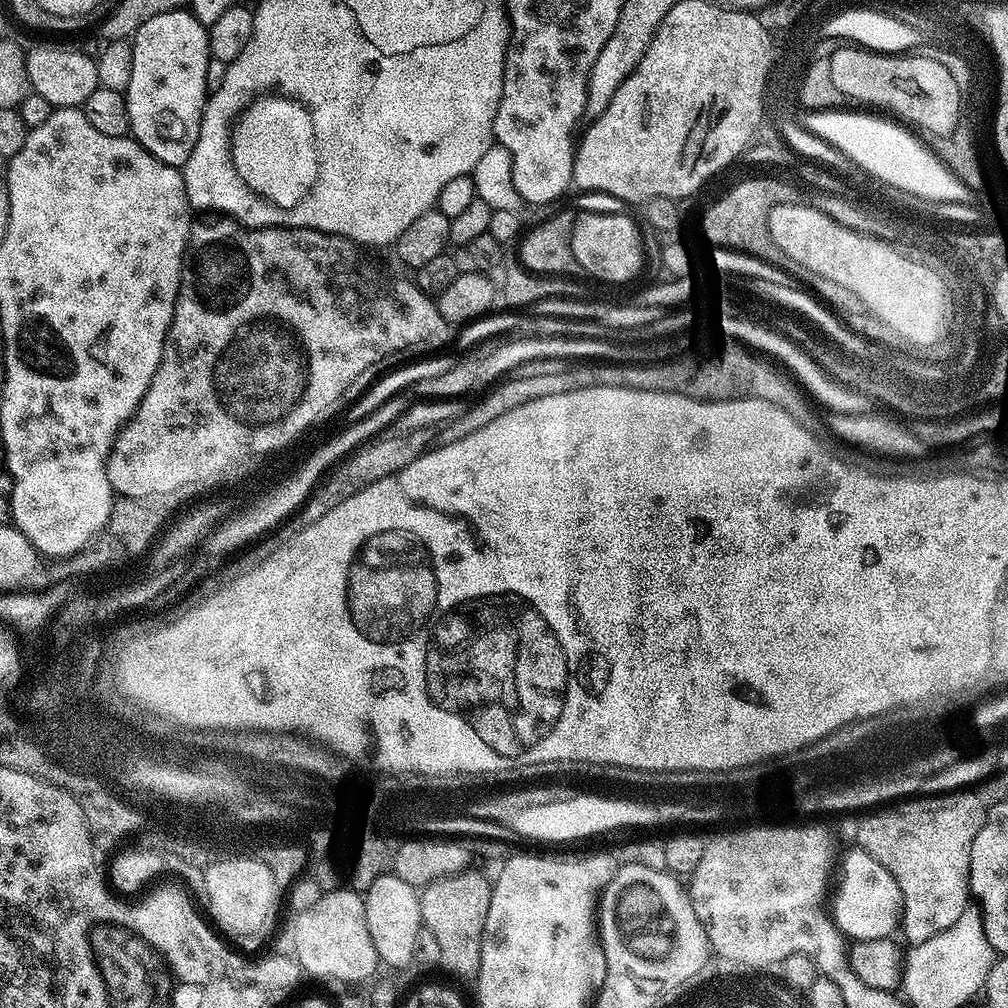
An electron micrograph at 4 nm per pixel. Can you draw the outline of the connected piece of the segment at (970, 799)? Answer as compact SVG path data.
M972 790L945 792L942 796L918 796L909 798L891 806L881 807L871 814L856 828L855 843L863 848L874 862L878 862L898 882L898 890L904 896L902 913L902 933L915 946L934 938L944 932L970 906L968 879L970 878L970 850L974 846L974 838L978 830L982 830L986 811L974 799Z

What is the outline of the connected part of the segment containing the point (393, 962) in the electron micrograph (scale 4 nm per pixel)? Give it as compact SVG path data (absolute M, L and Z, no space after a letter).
M381 874L363 893L366 910L366 930L370 930L370 942L378 954L381 965L404 968L413 963L414 941L422 926L420 892L410 882L402 882L394 874Z

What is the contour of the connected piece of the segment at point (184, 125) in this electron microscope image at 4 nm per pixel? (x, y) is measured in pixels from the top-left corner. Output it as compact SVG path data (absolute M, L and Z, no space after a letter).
M177 10L150 18L130 40L134 54L134 68L126 93L131 135L147 152L162 162L183 169L198 142L200 123L209 90L206 86L208 55L208 29L194 18L191 11Z

